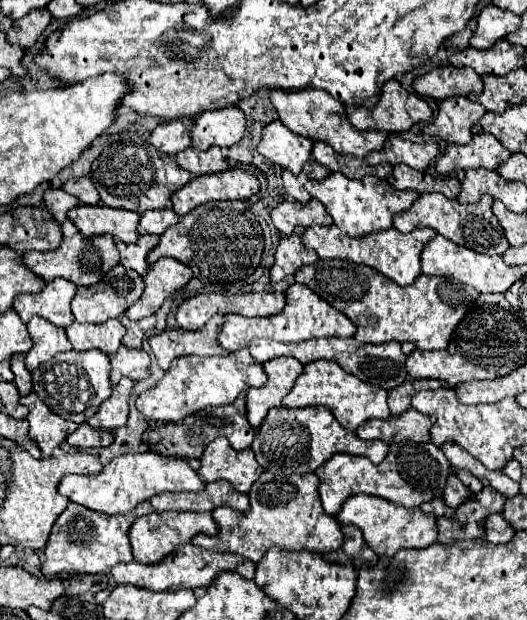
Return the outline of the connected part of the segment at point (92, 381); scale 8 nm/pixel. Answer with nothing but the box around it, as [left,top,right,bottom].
[32,351,112,423]

